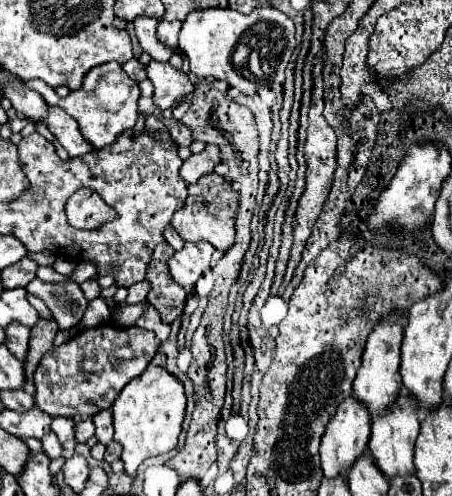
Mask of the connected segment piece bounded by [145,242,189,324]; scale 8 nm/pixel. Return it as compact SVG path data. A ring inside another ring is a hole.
M161 242L155 252L153 258L149 262L147 268L147 276L145 280L149 280L151 290L147 294L147 302L151 306L155 306L161 314L161 320L165 320L165 324L171 324L175 318L179 318L185 310L187 304L187 290L181 288L171 276L169 276L169 268L167 262L173 256L173 246L167 242Z

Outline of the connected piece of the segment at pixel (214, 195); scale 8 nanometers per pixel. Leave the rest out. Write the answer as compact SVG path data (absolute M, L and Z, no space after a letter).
M211 172L201 176L199 182L189 186L187 202L181 210L173 214L171 226L179 232L185 242L211 242L217 250L227 250L235 244L235 220L239 210L239 192L223 176Z

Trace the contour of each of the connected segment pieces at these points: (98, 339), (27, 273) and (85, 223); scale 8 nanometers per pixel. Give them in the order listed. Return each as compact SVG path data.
M101 324L95 328L81 330L61 346L49 350L33 376L35 402L49 416L57 418L91 418L101 410L113 406L117 392L125 384L137 378L157 352L157 338L153 332L131 326L121 328L113 324Z
M25 256L17 264L5 268L1 272L1 280L3 280L3 286L7 290L9 288L19 288L19 286L27 286L35 278L35 272L37 272L37 262Z
M87 188L77 190L67 202L67 218L75 228L93 230L115 218L115 212L93 192Z

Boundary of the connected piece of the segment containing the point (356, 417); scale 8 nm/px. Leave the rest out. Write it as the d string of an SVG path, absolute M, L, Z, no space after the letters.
M353 396L341 402L321 438L321 468L325 472L325 478L331 478L331 480L337 476L345 478L349 468L355 464L355 460L367 452L369 436L371 436L371 416L367 408L359 404Z

